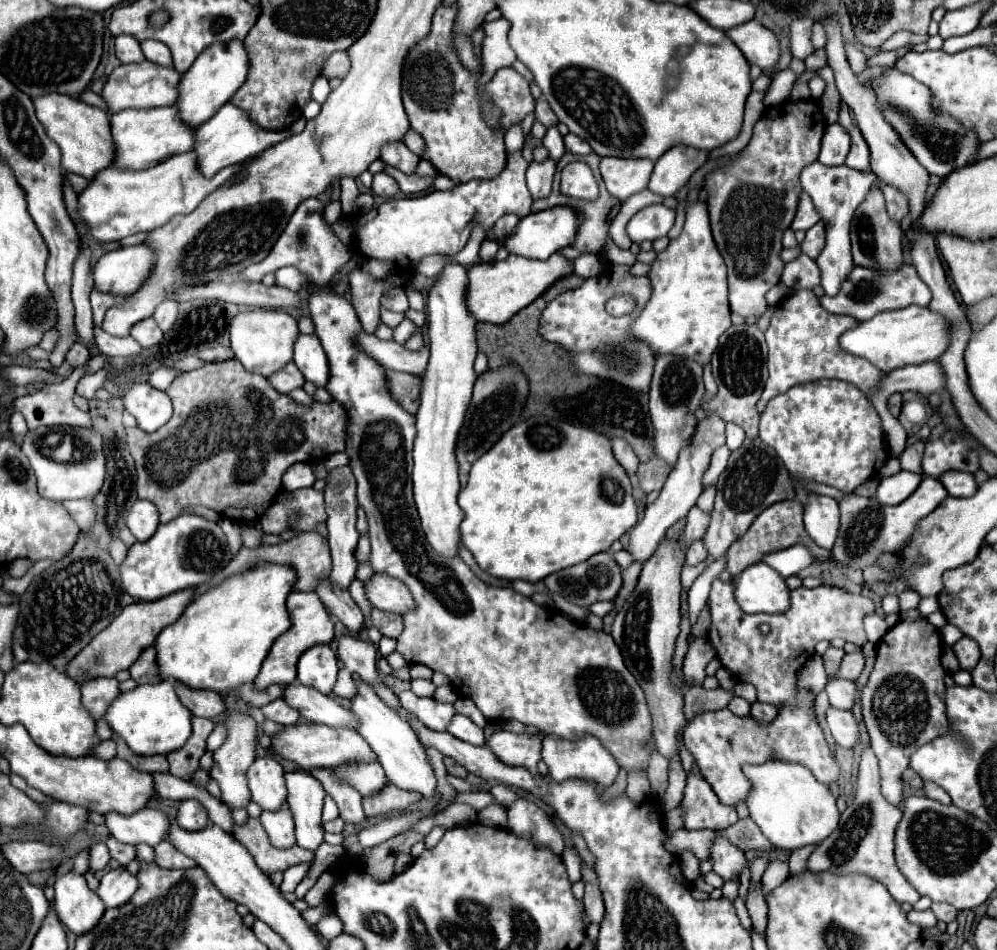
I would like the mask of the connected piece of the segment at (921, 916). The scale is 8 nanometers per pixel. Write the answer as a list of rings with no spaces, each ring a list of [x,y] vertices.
[[[913,909],[907,914],[907,918],[910,922],[918,924],[921,927],[934,927],[938,923],[930,909],[925,911],[916,911]]]

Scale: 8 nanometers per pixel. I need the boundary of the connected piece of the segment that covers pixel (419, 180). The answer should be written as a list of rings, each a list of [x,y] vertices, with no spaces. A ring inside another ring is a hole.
[[[385,165],[385,173],[391,175],[399,185],[401,185],[401,191],[403,193],[421,193],[421,191],[427,191],[433,185],[433,177],[419,177],[419,175],[411,174],[405,175],[389,165]]]

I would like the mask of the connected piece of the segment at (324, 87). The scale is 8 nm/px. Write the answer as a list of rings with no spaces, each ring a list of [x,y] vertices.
[[[323,75],[315,77],[315,81],[313,81],[313,85],[311,85],[311,97],[313,97],[317,103],[325,103],[325,99],[329,97],[329,93],[331,93],[331,89],[329,89],[327,79],[325,79]]]

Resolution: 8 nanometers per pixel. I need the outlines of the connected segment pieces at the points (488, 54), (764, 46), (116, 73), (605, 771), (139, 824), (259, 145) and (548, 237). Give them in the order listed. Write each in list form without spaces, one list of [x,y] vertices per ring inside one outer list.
[[[497,19],[491,23],[483,23],[485,29],[485,41],[483,41],[483,77],[481,85],[491,79],[491,75],[501,69],[509,67],[517,57],[515,51],[511,49],[507,35],[511,29],[511,23],[505,19]]]
[[[749,21],[737,25],[735,29],[729,29],[727,35],[741,49],[741,53],[751,65],[761,67],[765,73],[775,71],[781,49],[773,31],[769,31],[757,21]]]
[[[143,61],[143,63],[131,63],[131,65],[119,65],[113,69],[109,75],[107,83],[103,85],[101,97],[107,105],[107,113],[117,113],[123,109],[153,109],[153,107],[163,107],[163,105],[173,105],[177,99],[177,81],[181,73],[175,69],[165,69],[157,67],[155,63]]]
[[[547,735],[543,739],[541,757],[549,767],[549,777],[557,783],[563,783],[565,779],[583,779],[595,783],[599,789],[605,789],[615,781],[619,773],[617,761],[609,755],[609,751],[605,751],[605,747],[601,747],[599,739],[593,737],[585,737],[581,741],[567,741],[567,739],[557,739],[553,735]]]
[[[151,807],[141,809],[131,817],[125,817],[113,811],[105,815],[105,825],[109,827],[111,835],[121,843],[129,843],[129,845],[147,843],[151,847],[165,841],[171,829],[169,817],[163,811],[157,811]]]
[[[225,103],[207,123],[203,123],[195,131],[193,153],[197,155],[197,169],[199,169],[201,175],[205,175],[209,179],[217,171],[221,171],[223,167],[229,167],[229,165],[235,165],[235,163],[243,163],[243,161],[255,157],[257,153],[261,153],[263,149],[287,139],[289,133],[291,131],[265,131],[265,129],[257,127],[245,115],[245,111],[233,107],[231,103]]]
[[[553,207],[549,211],[529,213],[527,217],[523,217],[501,245],[509,251],[509,255],[521,255],[527,259],[547,259],[555,251],[573,243],[573,231],[577,231],[577,215],[573,215],[573,211],[569,211],[567,207]]]

